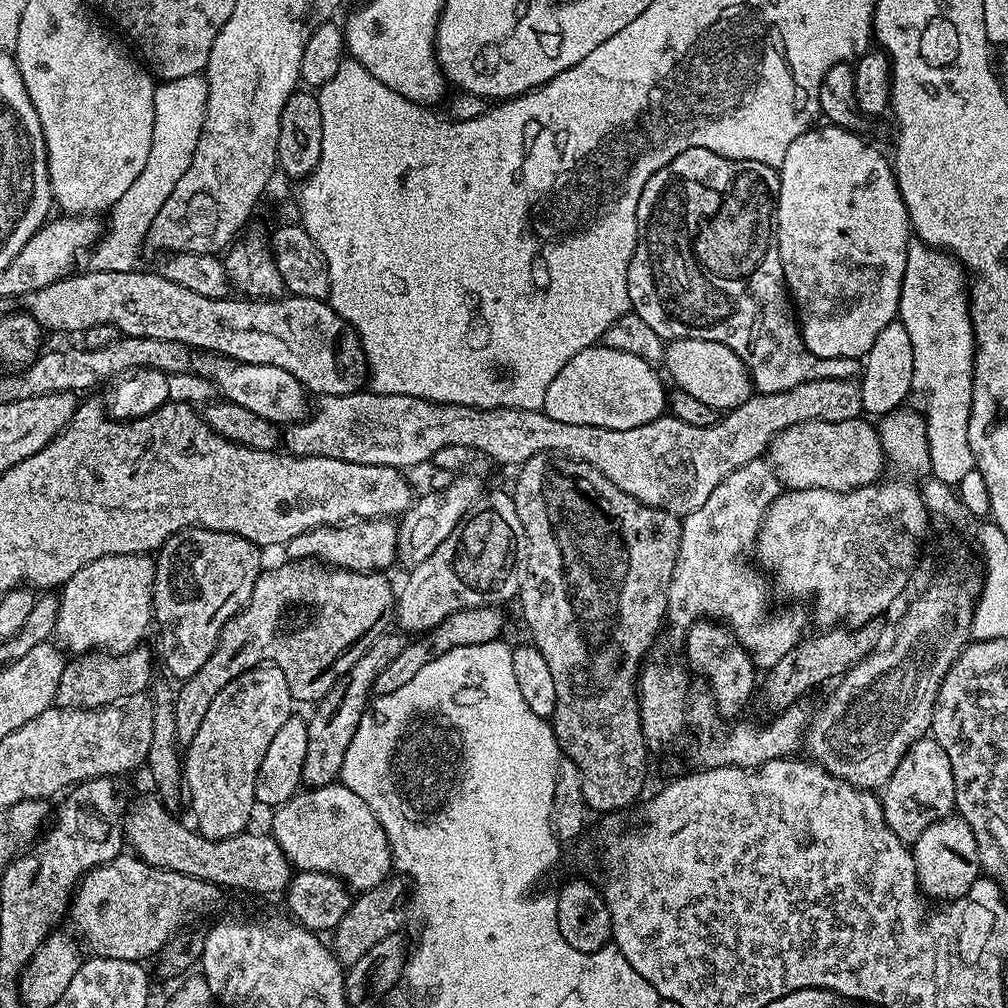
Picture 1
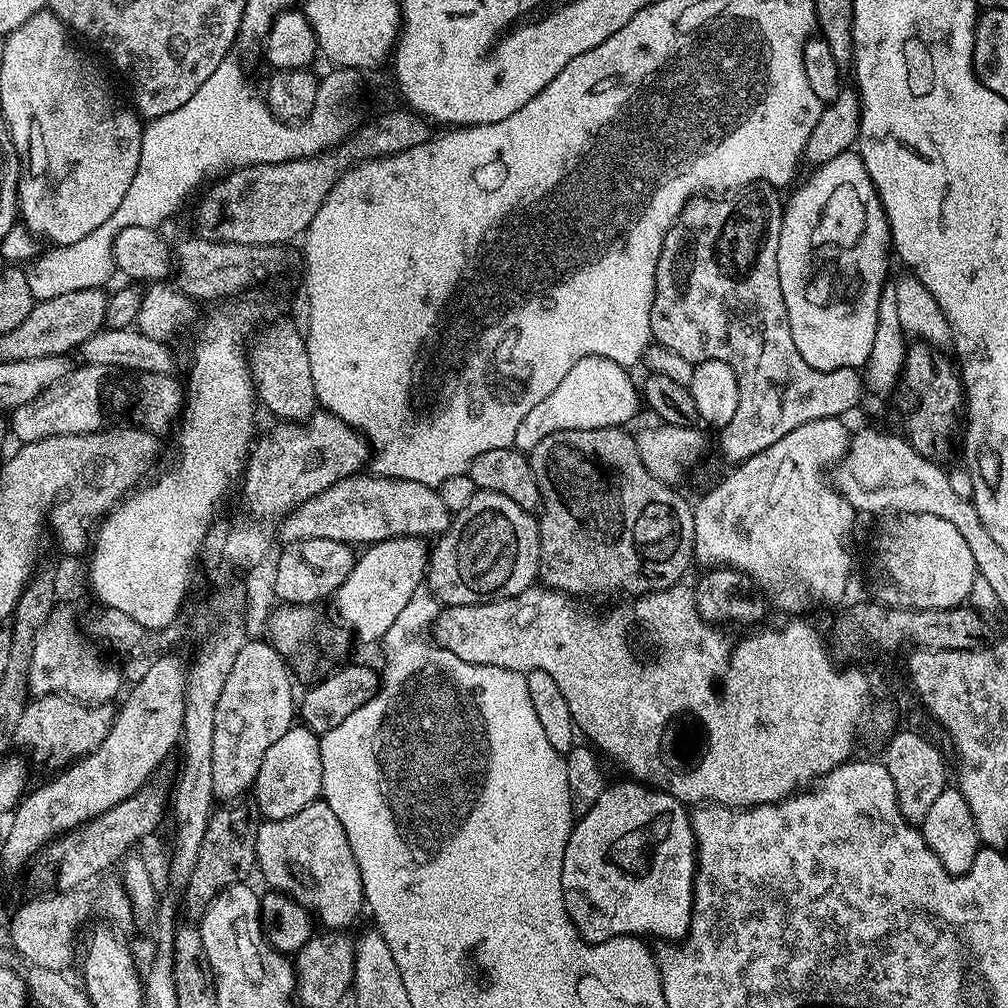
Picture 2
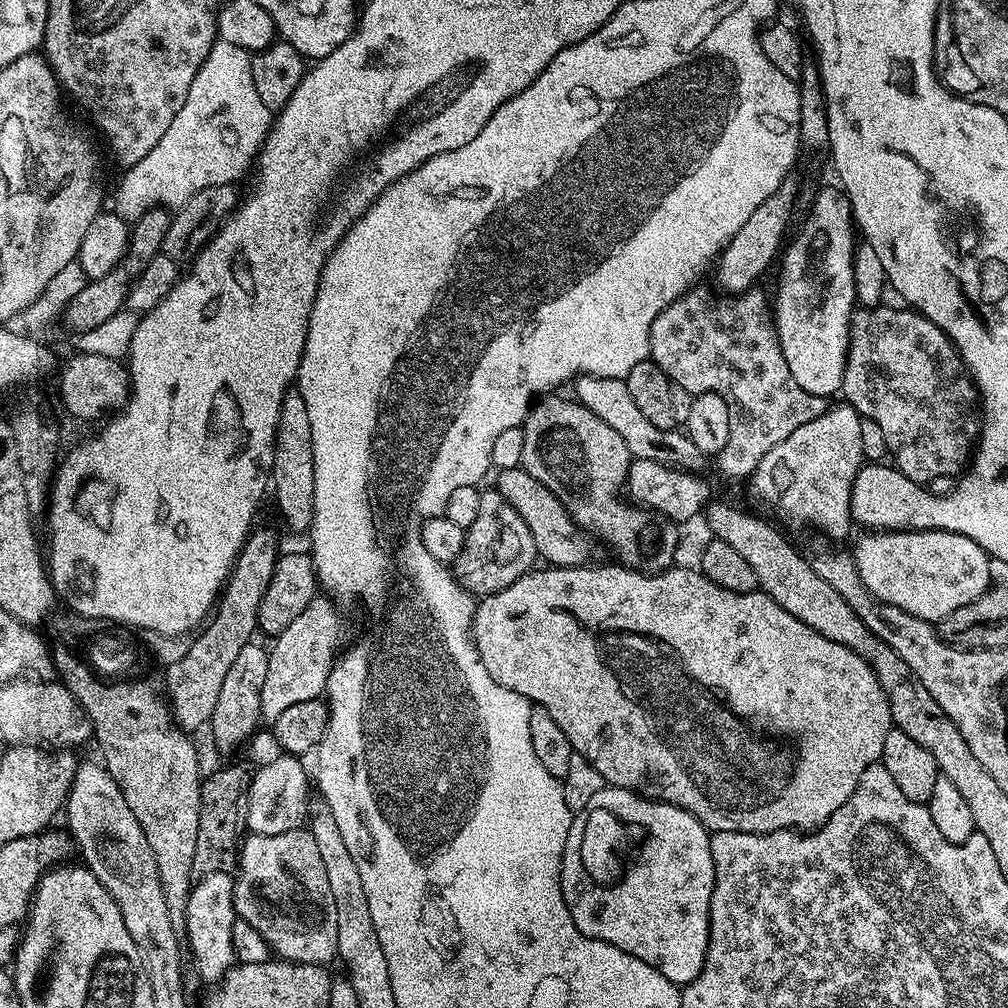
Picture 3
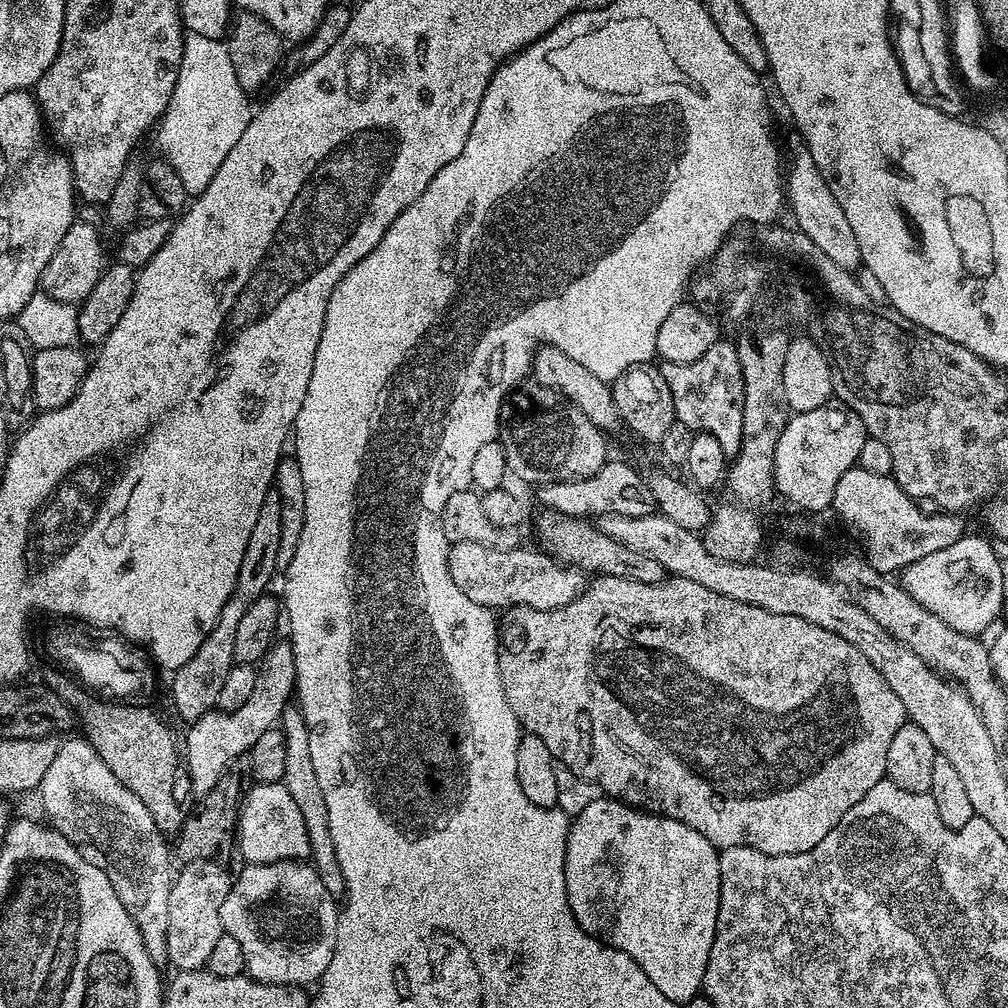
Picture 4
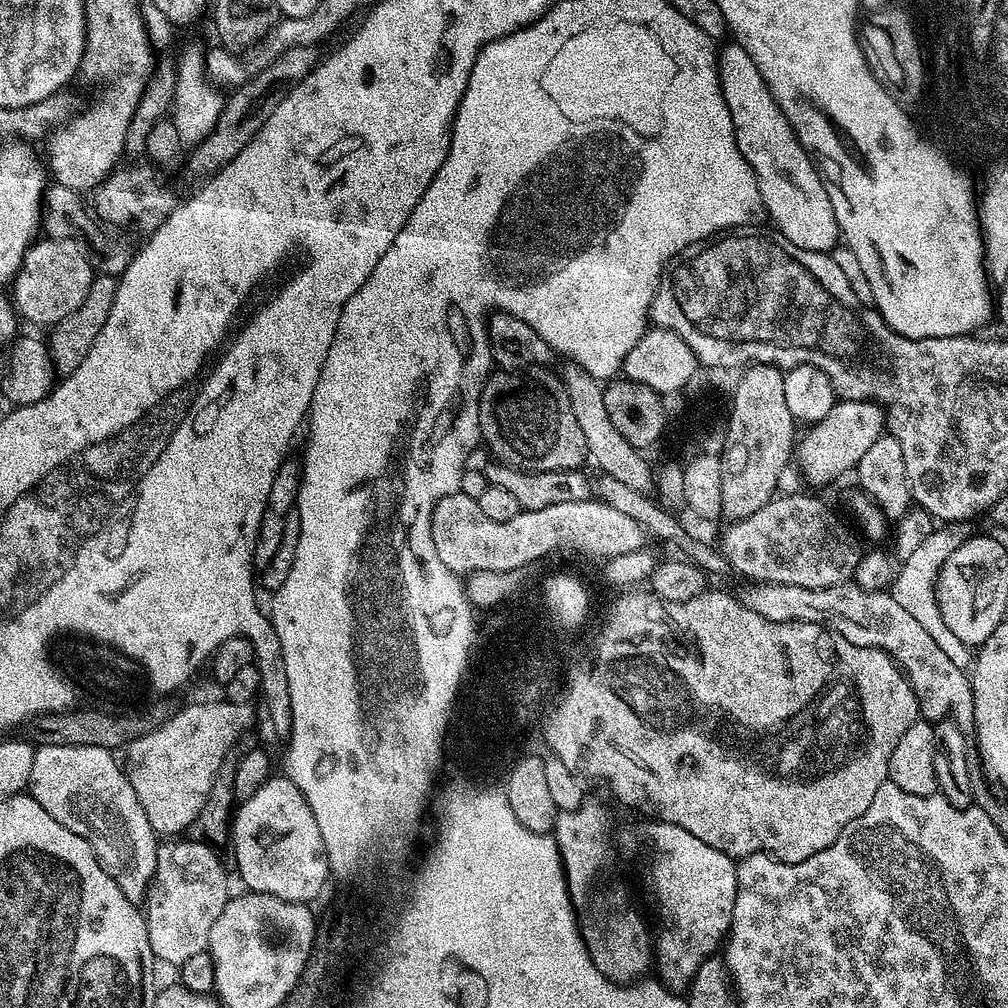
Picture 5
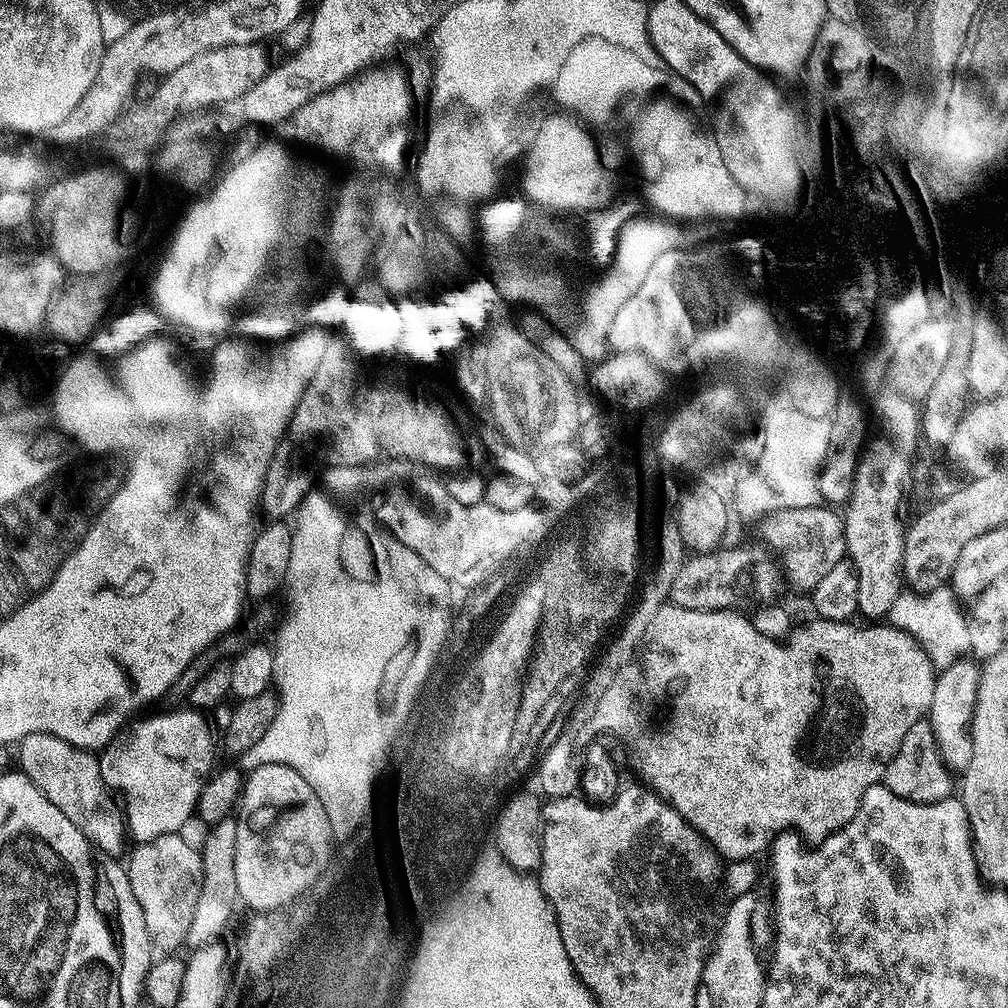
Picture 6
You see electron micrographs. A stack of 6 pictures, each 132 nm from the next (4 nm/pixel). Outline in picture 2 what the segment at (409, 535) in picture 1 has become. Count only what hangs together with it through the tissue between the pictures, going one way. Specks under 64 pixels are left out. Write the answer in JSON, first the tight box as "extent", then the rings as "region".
{"extent":[334,536,430,644],"region":[[[395,536],[367,545],[357,555],[354,570],[350,570],[346,582],[342,582],[334,594],[336,612],[345,624],[341,625],[350,630],[355,639],[357,636],[364,644],[383,641],[390,626],[394,626],[394,618],[402,614],[406,602],[410,602],[412,595],[421,589],[430,555],[429,545],[424,544],[427,543],[418,536]]]}

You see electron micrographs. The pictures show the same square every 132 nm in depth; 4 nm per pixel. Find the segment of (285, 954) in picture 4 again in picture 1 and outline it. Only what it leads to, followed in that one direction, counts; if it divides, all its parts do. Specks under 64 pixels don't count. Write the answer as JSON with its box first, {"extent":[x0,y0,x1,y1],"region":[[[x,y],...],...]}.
{"extent":[270,783,393,893],"region":[[[342,783],[301,790],[275,809],[270,835],[282,846],[293,869],[324,871],[357,893],[378,886],[393,871],[386,834],[370,806]]]}

